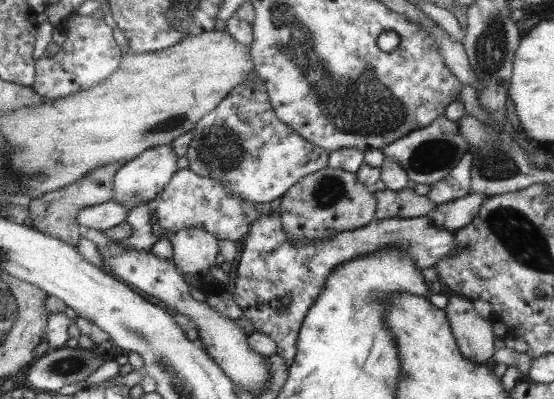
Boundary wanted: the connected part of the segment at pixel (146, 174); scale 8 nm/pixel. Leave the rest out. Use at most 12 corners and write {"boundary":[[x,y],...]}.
{"boundary":[[170,142],[117,170],[113,198],[150,203],[177,171]]}

